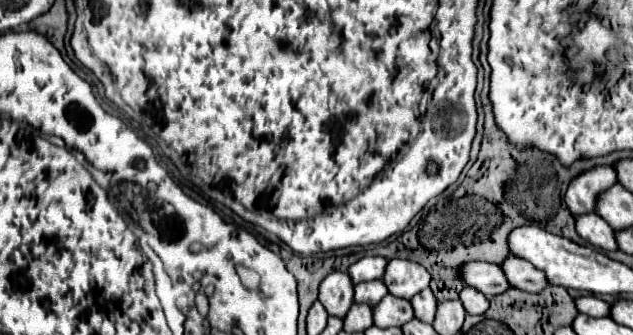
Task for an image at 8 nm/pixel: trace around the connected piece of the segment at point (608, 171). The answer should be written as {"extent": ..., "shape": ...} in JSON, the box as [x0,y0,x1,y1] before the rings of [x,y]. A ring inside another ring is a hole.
{"extent":[565,167,617,215],"shape":[[[593,167],[571,179],[565,191],[565,203],[573,215],[593,213],[595,195],[617,183],[613,167]]]}

